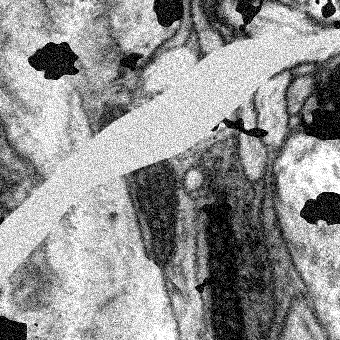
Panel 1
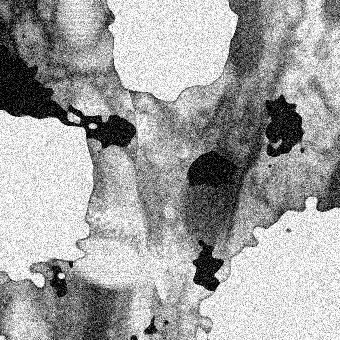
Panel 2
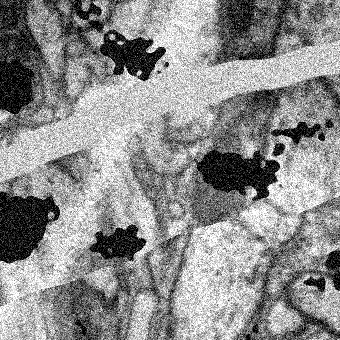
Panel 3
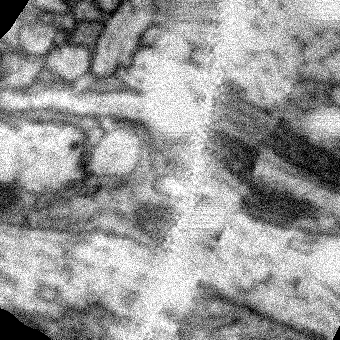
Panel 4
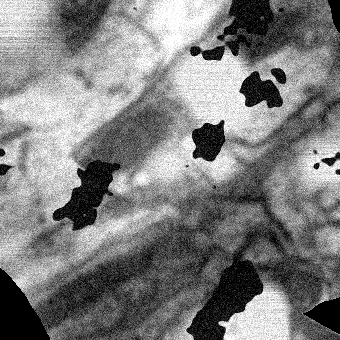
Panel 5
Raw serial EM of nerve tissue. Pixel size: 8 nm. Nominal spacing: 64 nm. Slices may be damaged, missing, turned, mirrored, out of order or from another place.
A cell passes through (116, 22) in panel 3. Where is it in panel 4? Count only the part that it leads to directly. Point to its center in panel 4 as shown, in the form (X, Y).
(117, 45)

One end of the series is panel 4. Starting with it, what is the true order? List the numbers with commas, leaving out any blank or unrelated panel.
4, 1, 5, 2, 3

